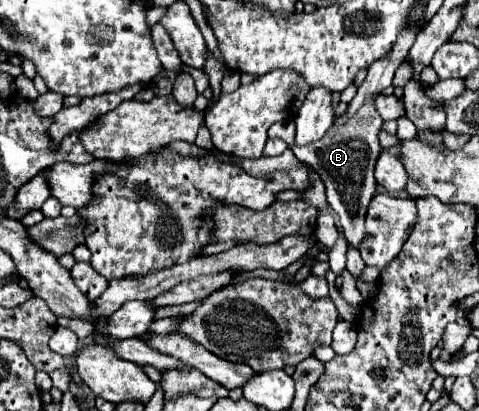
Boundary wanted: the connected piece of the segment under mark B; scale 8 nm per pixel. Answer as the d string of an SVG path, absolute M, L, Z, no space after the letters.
M367 97L363 107L343 125L331 125L329 131L315 143L309 145L295 145L295 125L293 121L279 121L269 127L269 137L285 139L289 149L295 153L295 157L301 163L307 163L315 169L315 173L325 183L325 195L329 207L339 215L339 225L343 229L343 235L347 239L349 247L359 249L359 243L365 235L365 215L369 209L369 201L375 195L377 181L373 177L375 161L381 153L377 133L383 125L383 119L379 117L375 109L375 97Z

